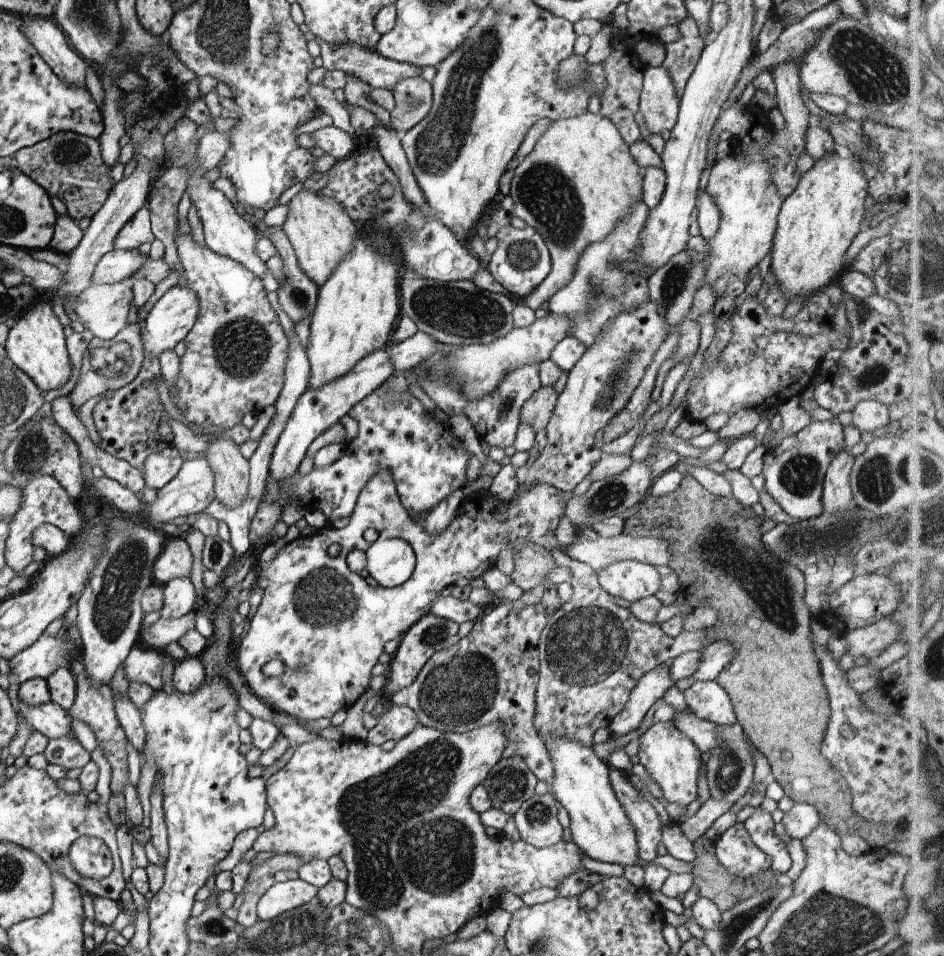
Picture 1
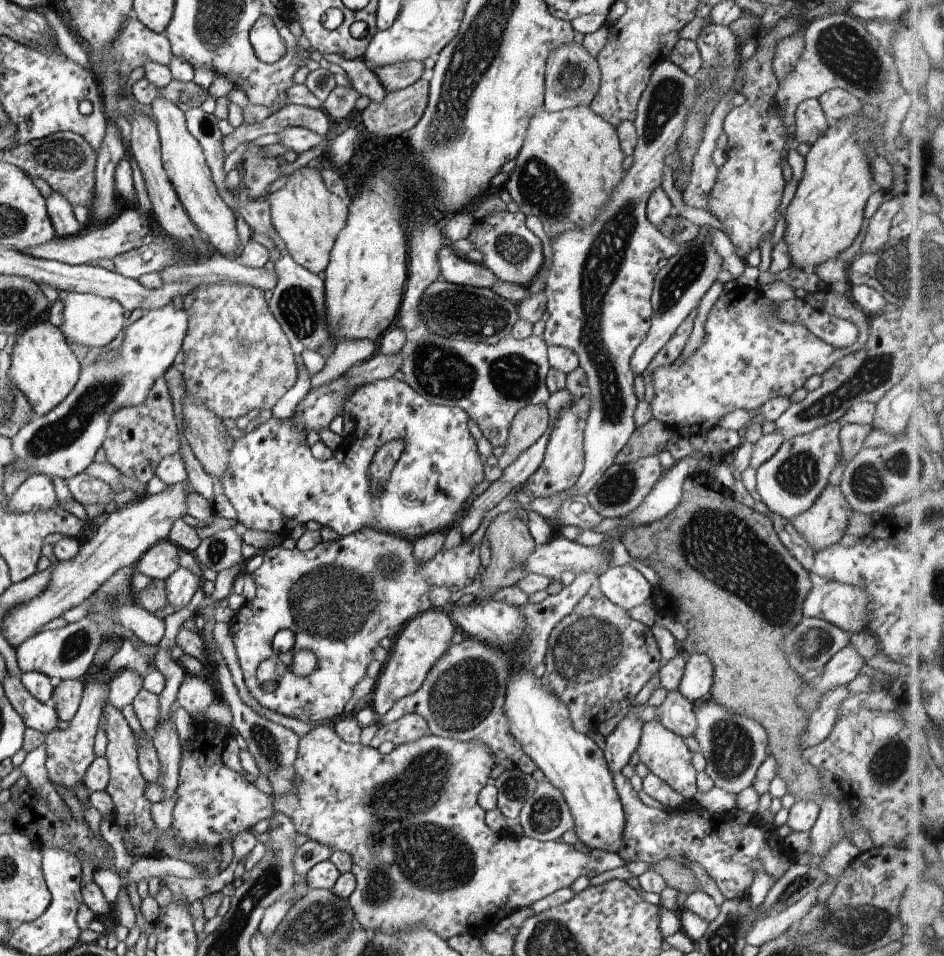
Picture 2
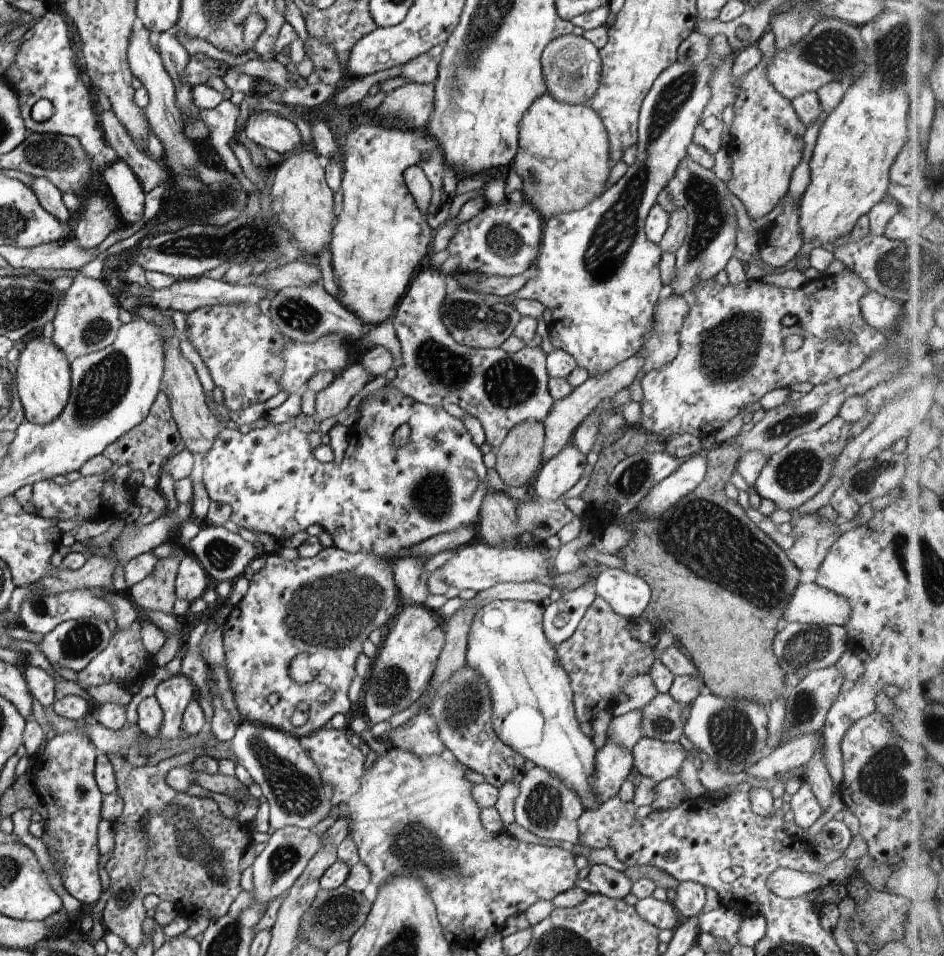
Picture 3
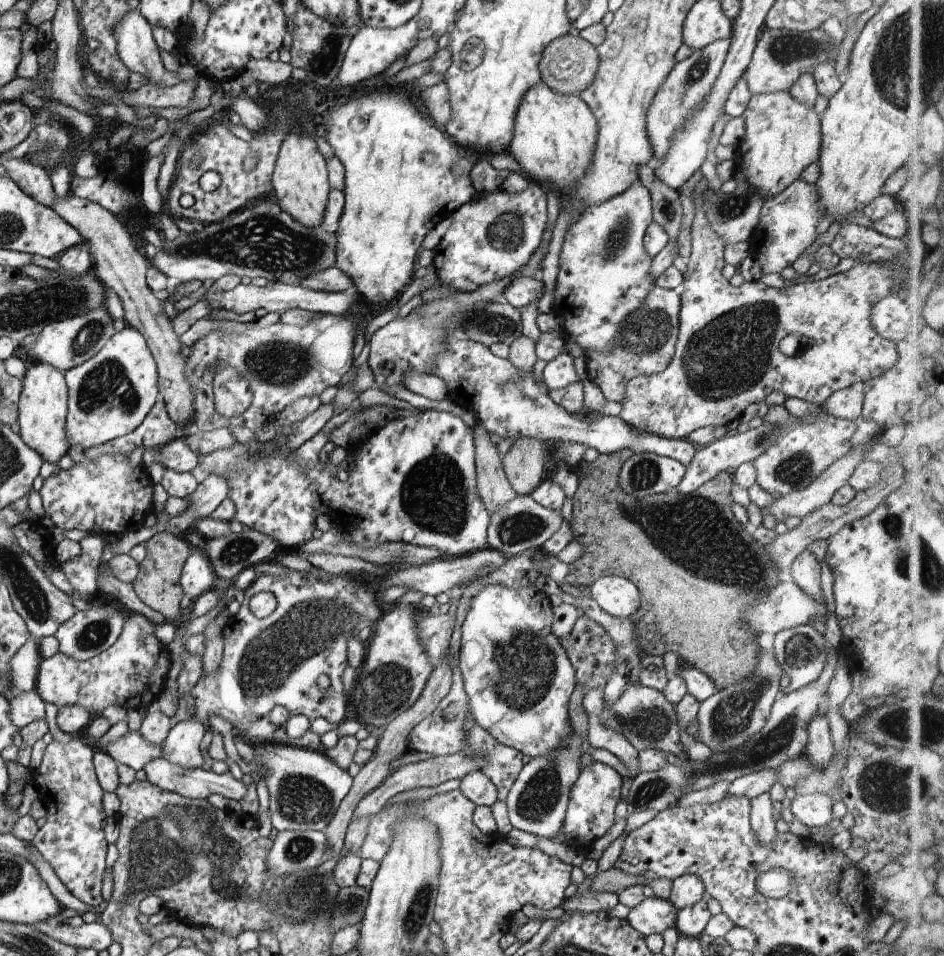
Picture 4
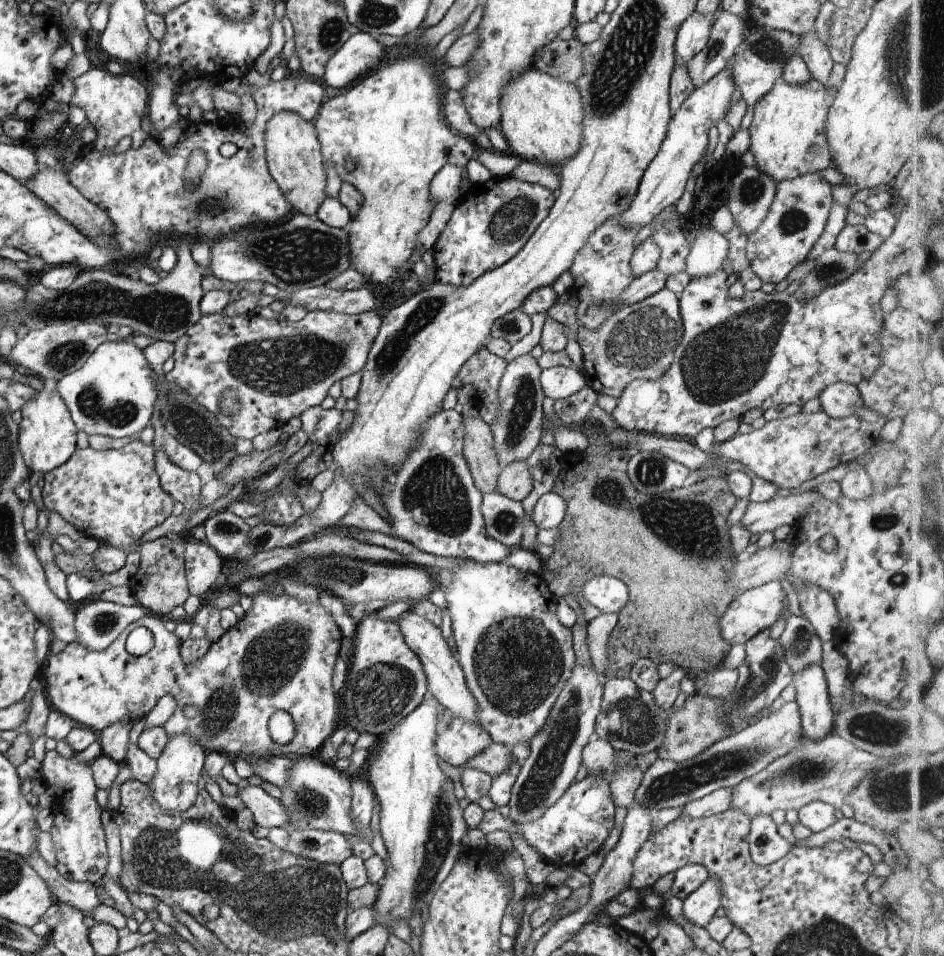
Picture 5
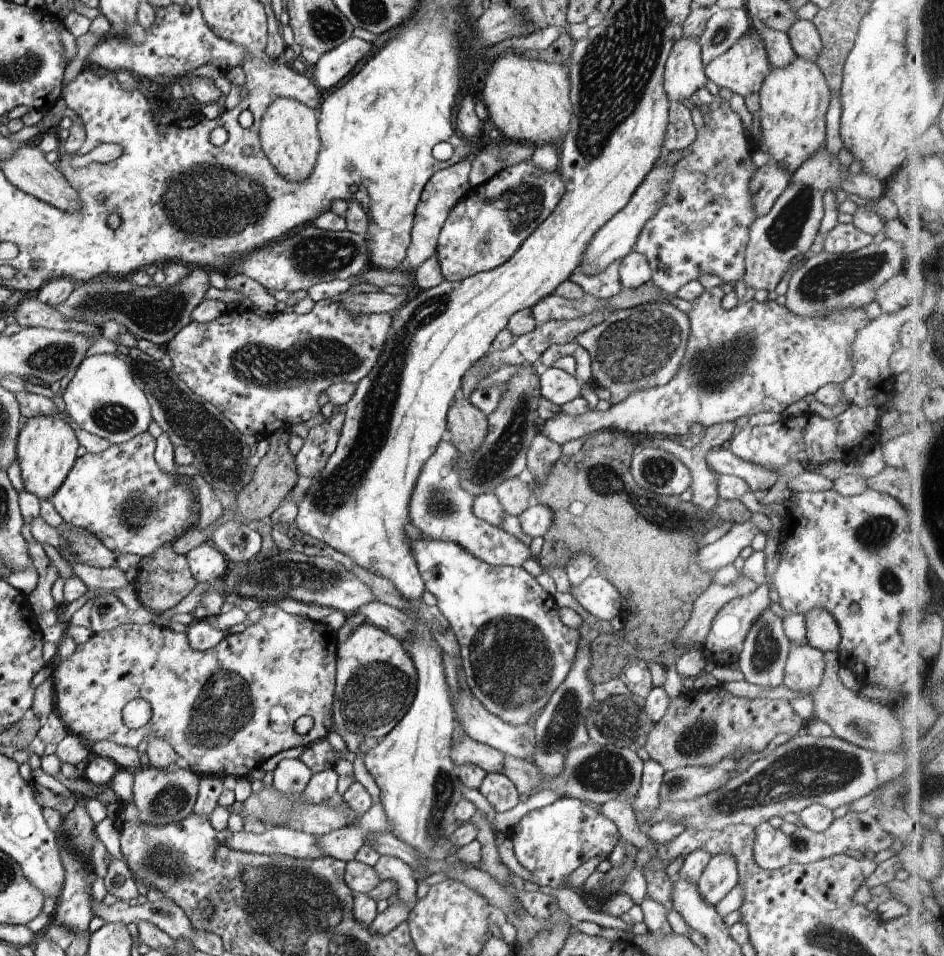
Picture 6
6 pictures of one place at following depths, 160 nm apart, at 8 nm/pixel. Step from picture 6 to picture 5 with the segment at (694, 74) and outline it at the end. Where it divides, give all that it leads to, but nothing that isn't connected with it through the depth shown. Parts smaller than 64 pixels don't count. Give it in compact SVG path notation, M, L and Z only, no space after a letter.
M694 11L681 25L675 42L675 60L686 68L691 58L698 55L707 45L716 20L716 14L707 15Z

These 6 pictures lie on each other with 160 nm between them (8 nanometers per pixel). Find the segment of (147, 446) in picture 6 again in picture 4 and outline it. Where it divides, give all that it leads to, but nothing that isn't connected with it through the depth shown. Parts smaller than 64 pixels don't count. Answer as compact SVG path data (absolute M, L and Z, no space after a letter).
M102 455L97 459L85 458L68 469L44 481L39 490L46 516L62 530L91 530L98 534L115 534L122 538L143 526L144 517L153 512L154 483L148 473L140 466L130 466L128 457L122 455Z

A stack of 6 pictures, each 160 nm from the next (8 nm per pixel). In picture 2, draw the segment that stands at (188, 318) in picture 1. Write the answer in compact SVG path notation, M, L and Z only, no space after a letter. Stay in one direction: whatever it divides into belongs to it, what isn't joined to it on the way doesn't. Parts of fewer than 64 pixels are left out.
M174 304L152 309L140 320L126 325L120 348L102 360L85 363L73 392L68 394L54 411L42 417L35 416L11 438L14 462L5 468L14 468L26 476L45 475L72 479L86 470L103 447L110 416L120 408L134 408L144 404L150 388L173 365L181 350L188 328L188 314Z

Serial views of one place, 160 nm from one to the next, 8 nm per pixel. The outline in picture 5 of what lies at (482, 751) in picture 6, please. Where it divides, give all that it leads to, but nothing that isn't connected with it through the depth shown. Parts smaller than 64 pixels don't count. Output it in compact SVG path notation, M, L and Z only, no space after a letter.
M439 708L439 718L434 741L436 754L460 768L469 758L482 752L493 742L491 736L478 724Z

